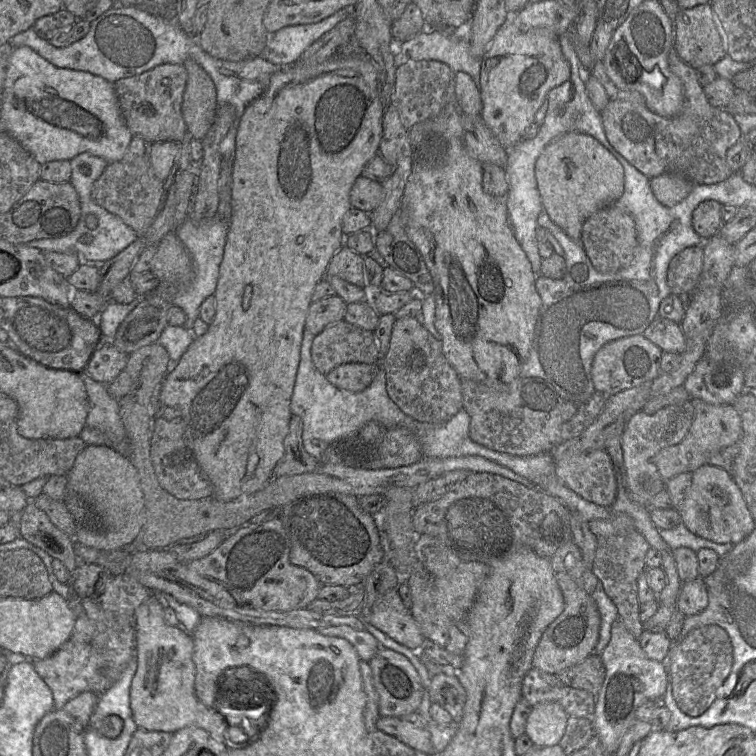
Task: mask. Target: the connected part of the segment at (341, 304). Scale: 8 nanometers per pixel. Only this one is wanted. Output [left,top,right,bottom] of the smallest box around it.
[305,294,347,335]

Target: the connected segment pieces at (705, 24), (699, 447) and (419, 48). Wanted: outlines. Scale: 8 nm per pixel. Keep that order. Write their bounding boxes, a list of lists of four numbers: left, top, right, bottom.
[[673,3,726,69],[655,400,742,482],[394,28,481,85]]

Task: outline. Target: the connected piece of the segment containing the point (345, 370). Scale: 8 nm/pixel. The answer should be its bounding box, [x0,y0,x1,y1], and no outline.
[326,363,380,392]

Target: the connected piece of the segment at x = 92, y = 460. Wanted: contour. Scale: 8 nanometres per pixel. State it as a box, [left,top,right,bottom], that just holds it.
[67,445,145,549]

